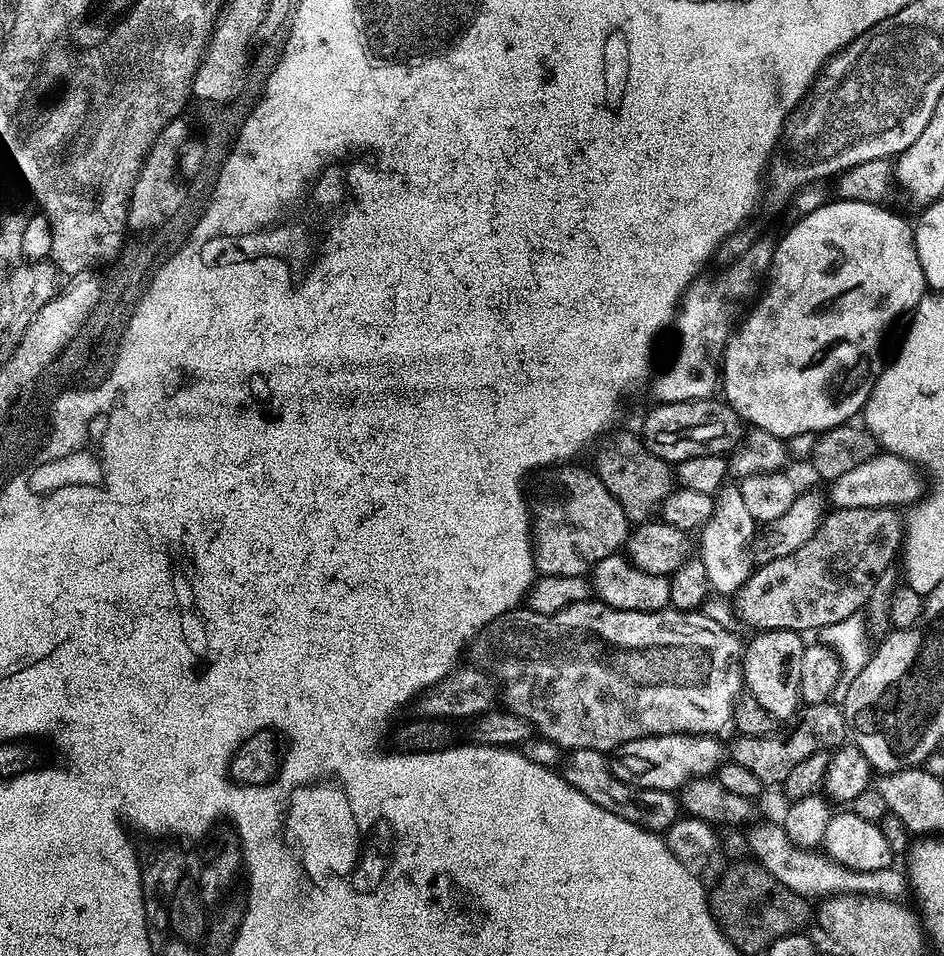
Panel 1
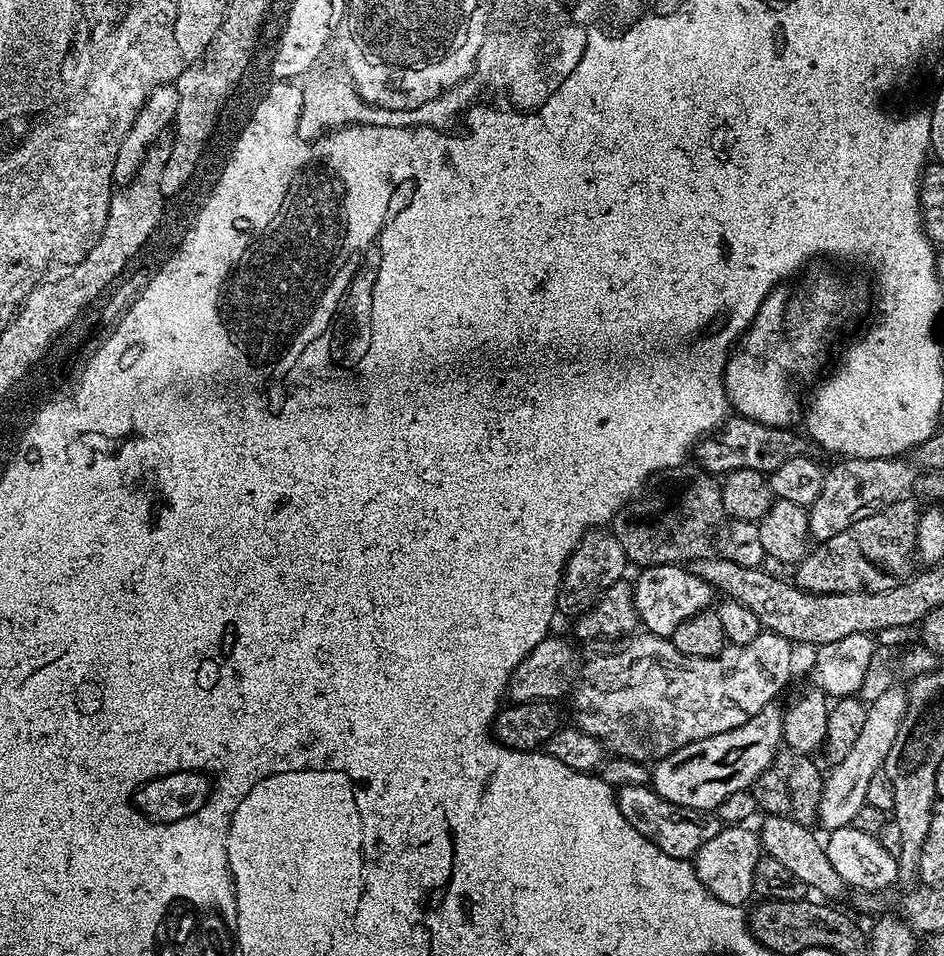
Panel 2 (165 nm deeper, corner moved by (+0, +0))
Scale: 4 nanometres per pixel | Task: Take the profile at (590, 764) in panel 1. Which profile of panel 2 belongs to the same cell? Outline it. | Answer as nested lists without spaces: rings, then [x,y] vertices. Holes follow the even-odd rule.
[[[648,784],[620,786],[616,792],[616,801],[626,822],[630,822],[630,826],[634,826],[634,830],[638,830],[638,834],[642,834],[650,842],[654,842],[654,846],[658,846],[658,850],[670,854],[670,858],[688,860],[695,857],[696,851],[707,840],[714,838],[714,834],[718,834],[722,827],[715,814],[705,814],[698,811],[697,808],[678,806],[674,802],[662,798]]]

